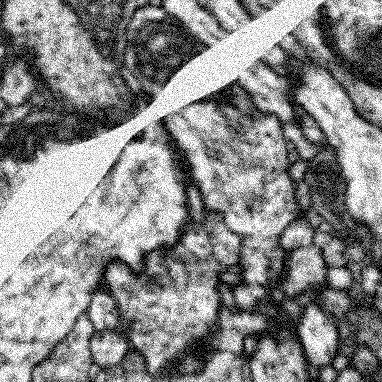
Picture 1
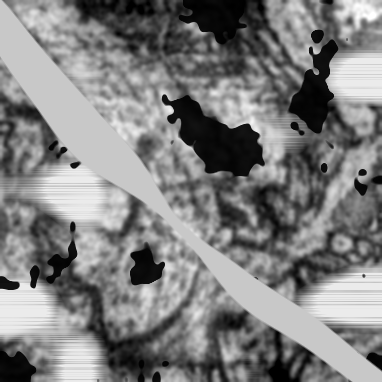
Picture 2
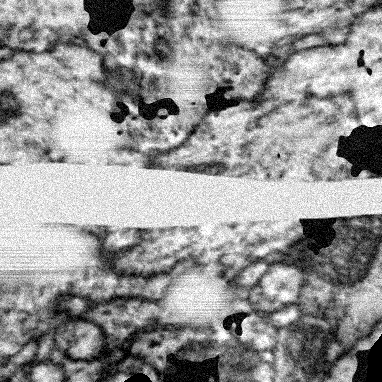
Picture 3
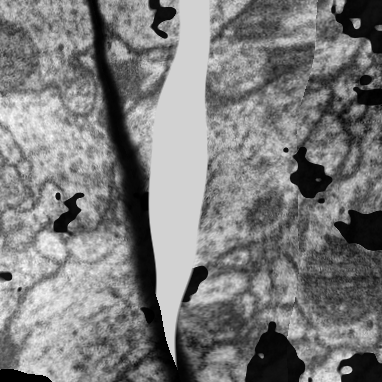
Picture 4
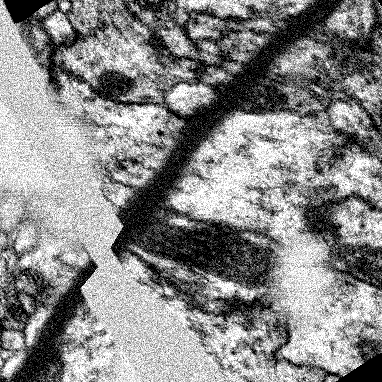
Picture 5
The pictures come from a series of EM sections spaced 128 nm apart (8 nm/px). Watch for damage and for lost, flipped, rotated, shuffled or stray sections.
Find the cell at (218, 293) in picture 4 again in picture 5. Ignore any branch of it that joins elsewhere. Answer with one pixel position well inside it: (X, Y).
(191, 100)

